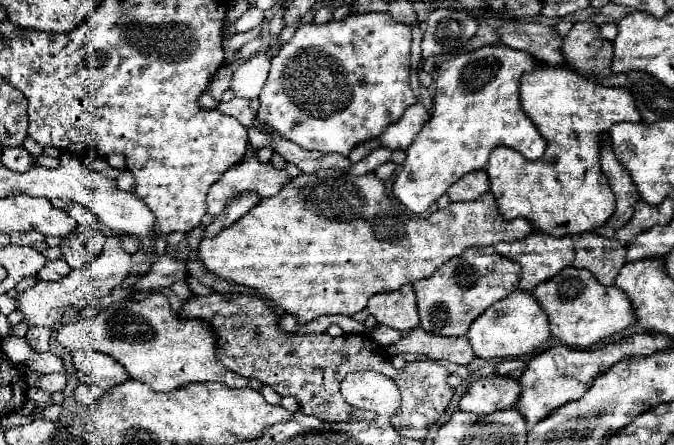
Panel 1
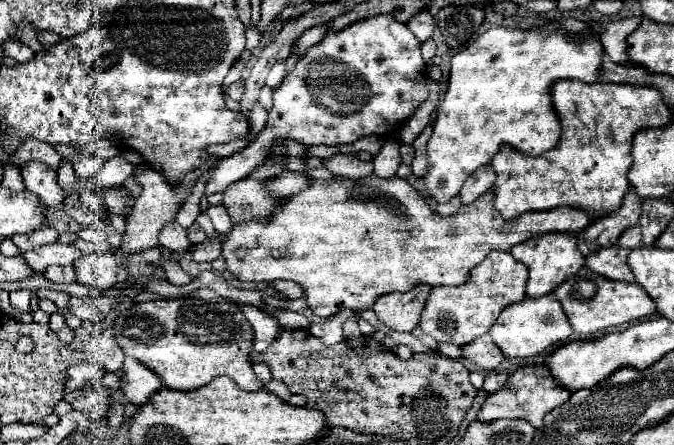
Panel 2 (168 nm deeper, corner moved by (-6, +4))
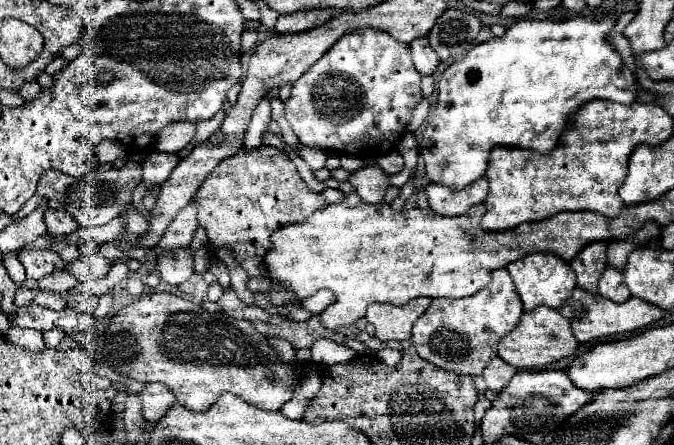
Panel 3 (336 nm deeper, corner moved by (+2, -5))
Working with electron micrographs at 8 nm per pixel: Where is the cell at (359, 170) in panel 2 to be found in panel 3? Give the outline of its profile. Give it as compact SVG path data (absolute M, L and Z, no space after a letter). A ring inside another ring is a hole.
M369 166L369 168L359 168L349 174L347 182L355 188L355 192L365 200L365 202L381 202L385 190L389 188L387 174L379 166Z

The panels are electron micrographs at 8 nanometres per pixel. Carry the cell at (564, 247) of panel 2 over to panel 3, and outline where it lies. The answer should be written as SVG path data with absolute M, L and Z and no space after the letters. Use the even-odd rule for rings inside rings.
M529 254L527 258L511 262L507 270L515 282L515 288L519 292L519 298L525 310L533 310L541 304L551 306L551 308L561 308L577 282L573 268L567 262L561 262L561 258L553 254Z

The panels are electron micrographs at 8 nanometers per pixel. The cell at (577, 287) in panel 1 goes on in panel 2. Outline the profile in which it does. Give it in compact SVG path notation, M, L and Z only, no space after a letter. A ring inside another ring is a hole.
M587 267L579 269L579 273L569 281L565 281L565 285L559 285L555 289L555 297L563 305L563 311L567 313L571 327L581 335L591 335L599 329L623 325L655 313L655 301L637 283L625 285L625 283L609 281Z

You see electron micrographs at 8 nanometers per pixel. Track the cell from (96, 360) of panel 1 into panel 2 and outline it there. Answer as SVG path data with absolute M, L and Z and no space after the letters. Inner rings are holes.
M125 357L125 371L121 371L119 375L125 375L125 387L121 391L133 405L145 405L145 401L149 401L153 393L165 387L161 377L157 377L133 357Z

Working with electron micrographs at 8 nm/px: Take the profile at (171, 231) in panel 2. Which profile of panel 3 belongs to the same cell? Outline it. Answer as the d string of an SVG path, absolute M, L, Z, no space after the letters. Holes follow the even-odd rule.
M169 250L165 258L157 258L157 270L161 272L161 278L169 284L181 284L187 282L193 274L193 256L191 250Z

